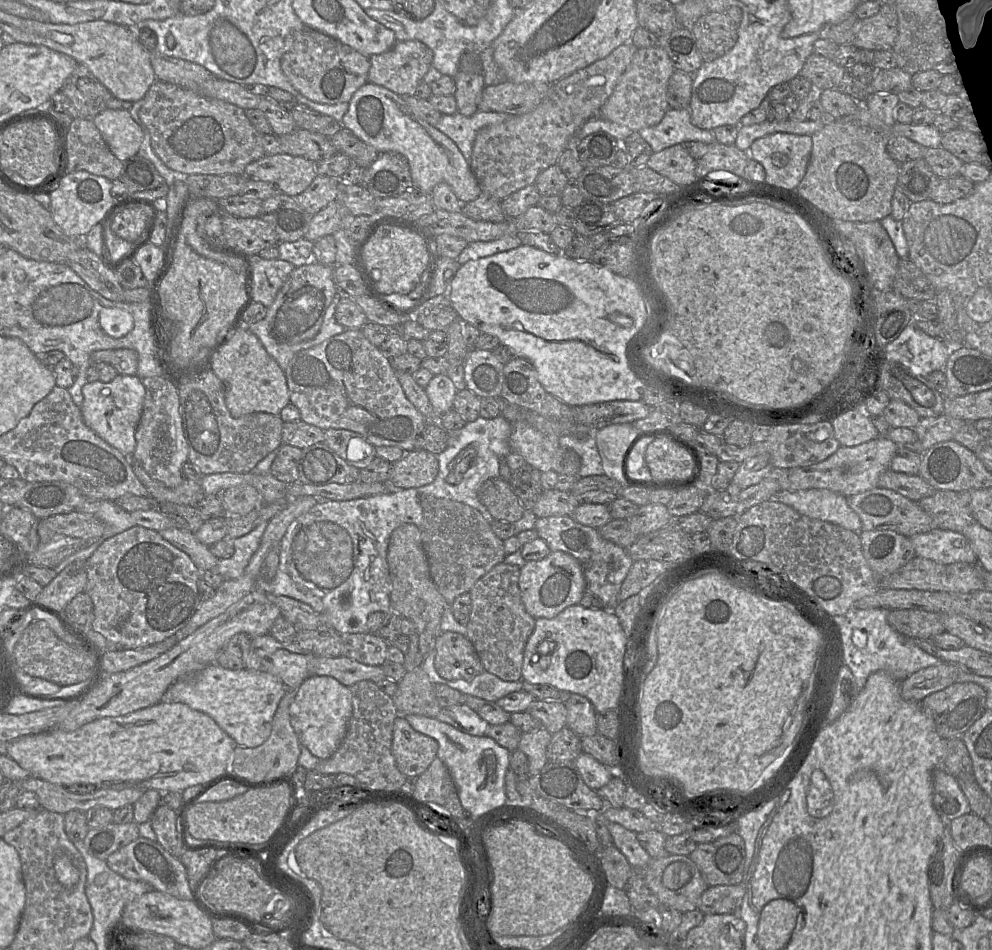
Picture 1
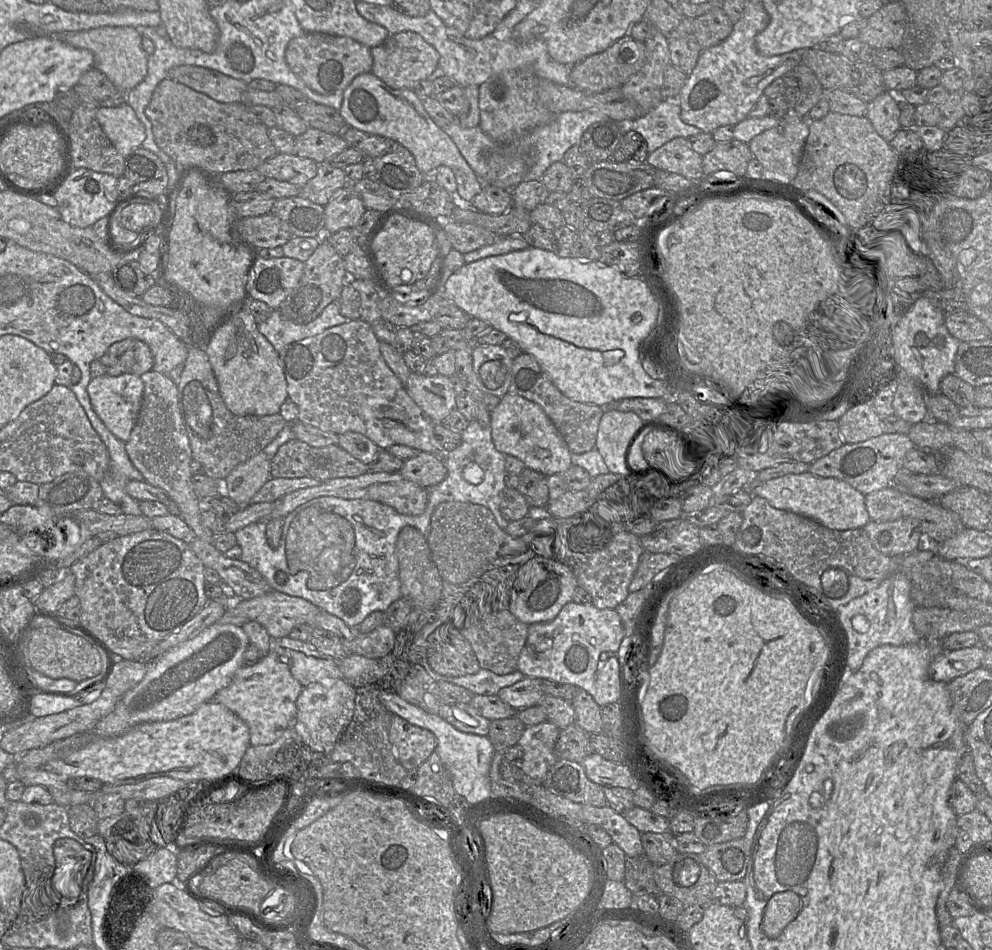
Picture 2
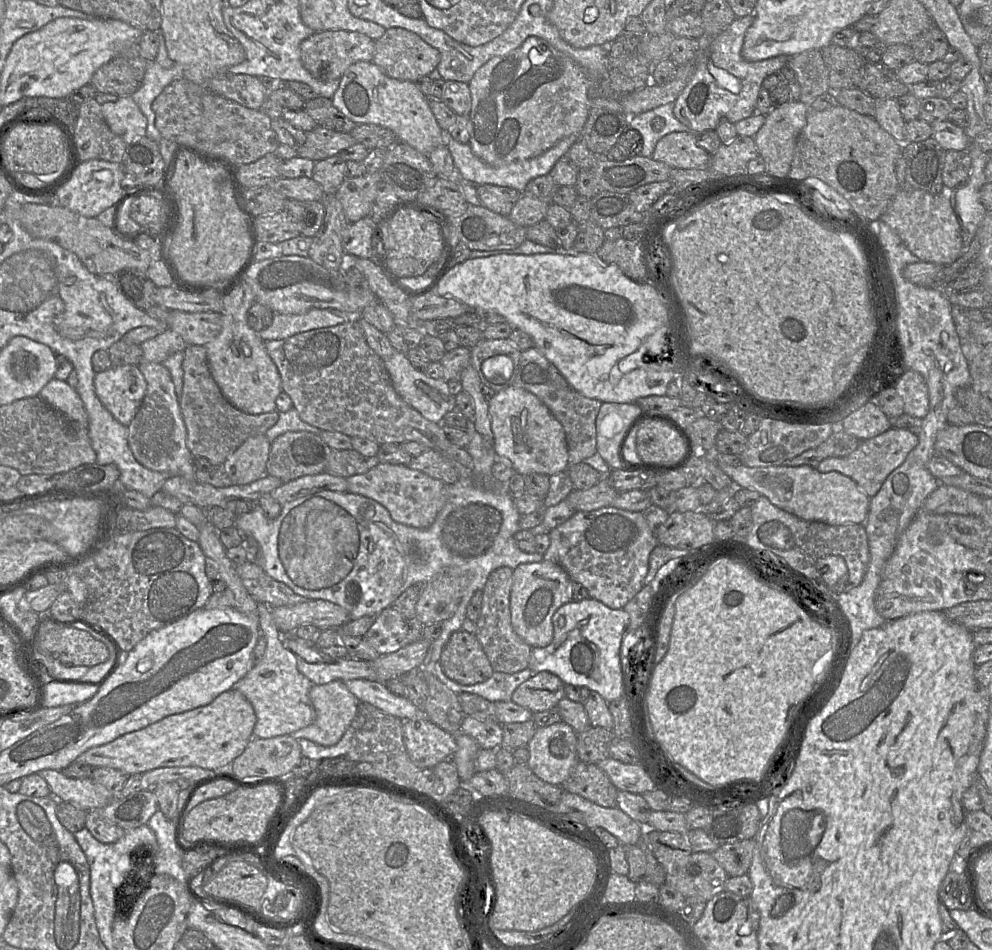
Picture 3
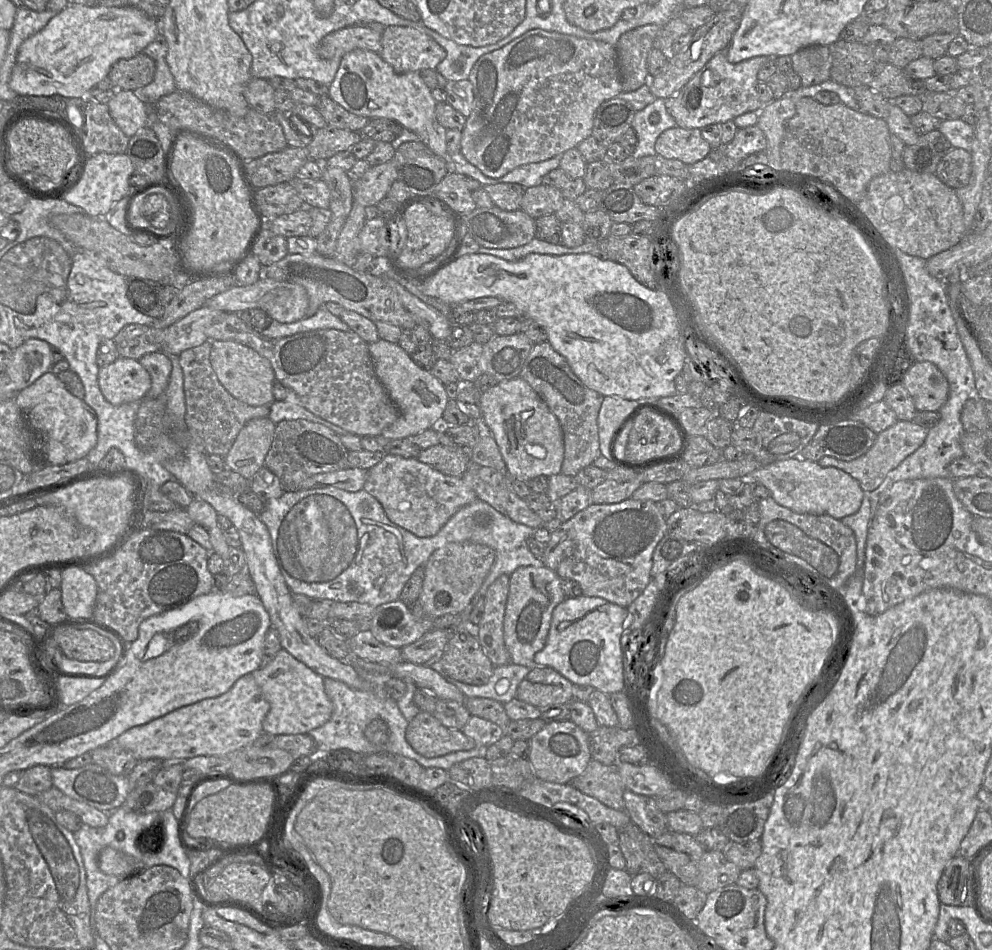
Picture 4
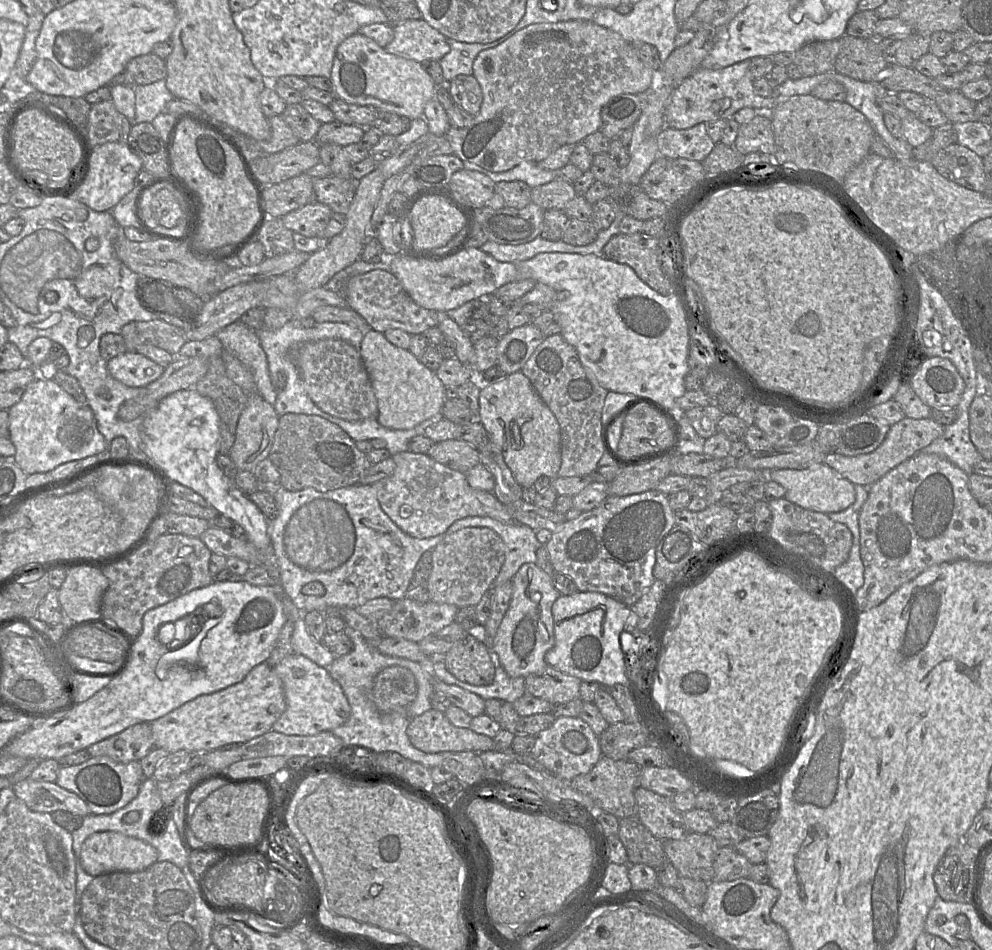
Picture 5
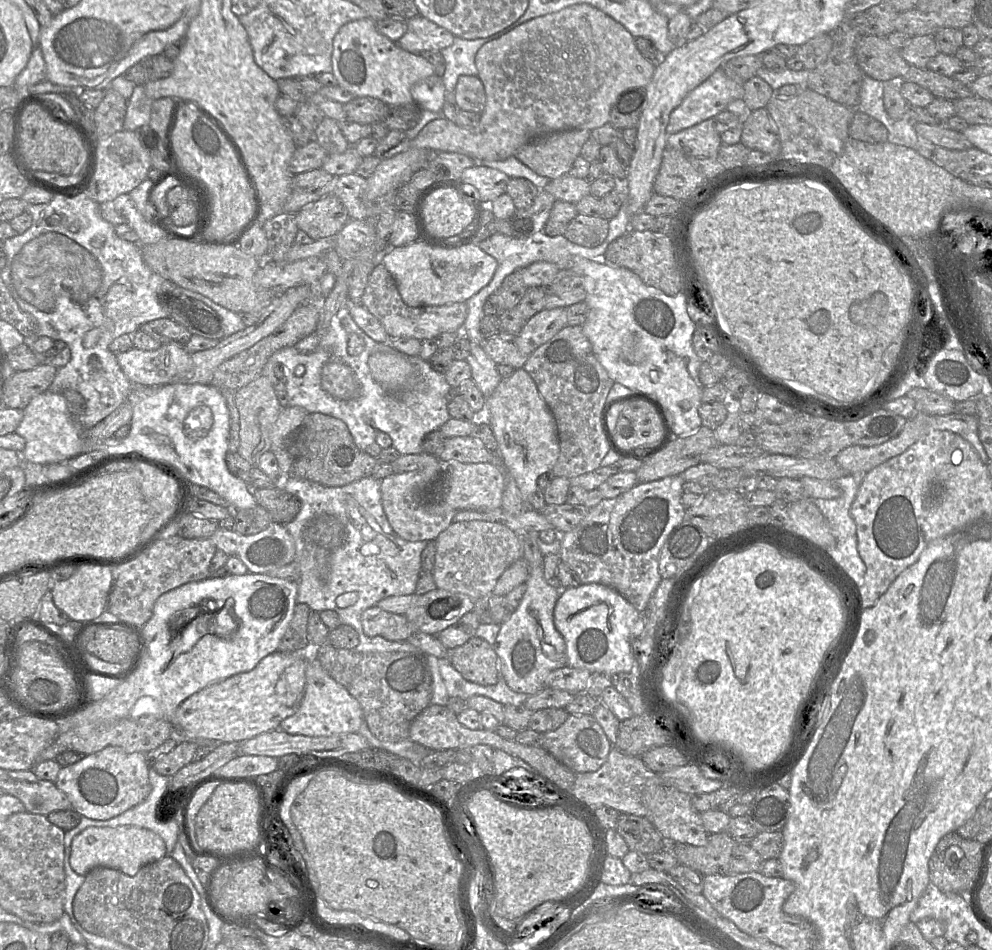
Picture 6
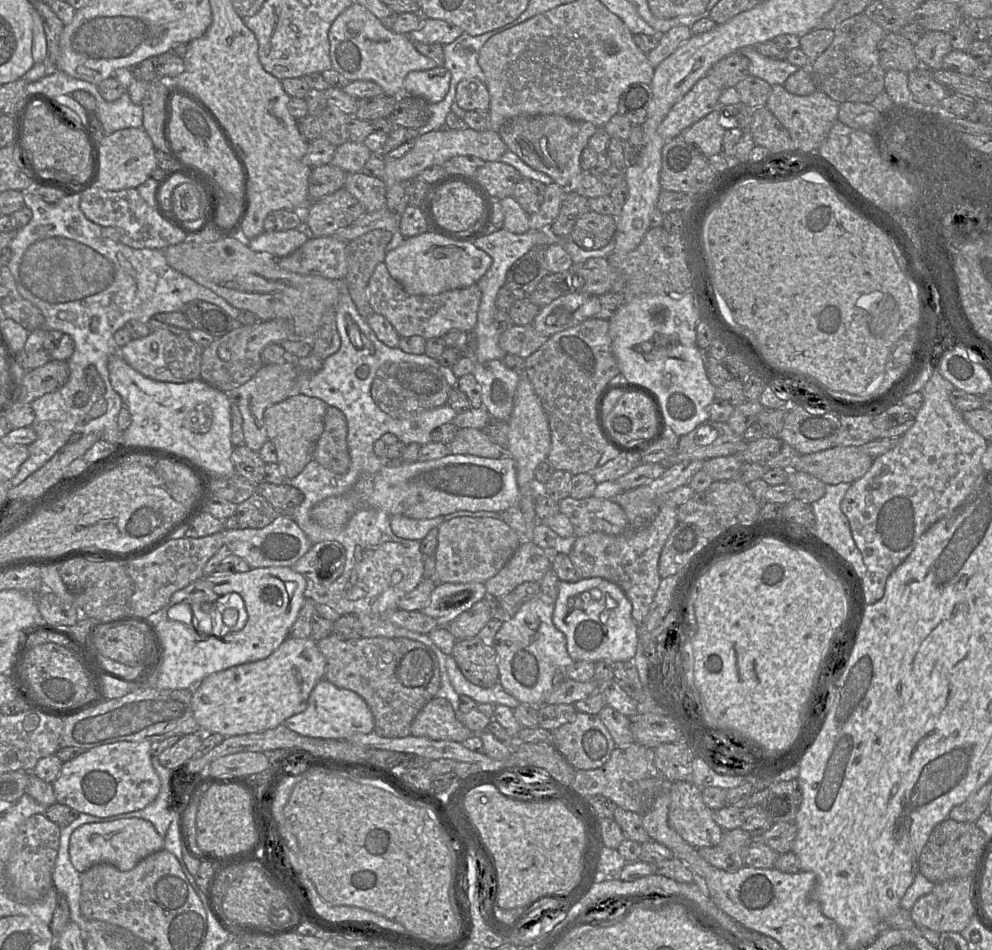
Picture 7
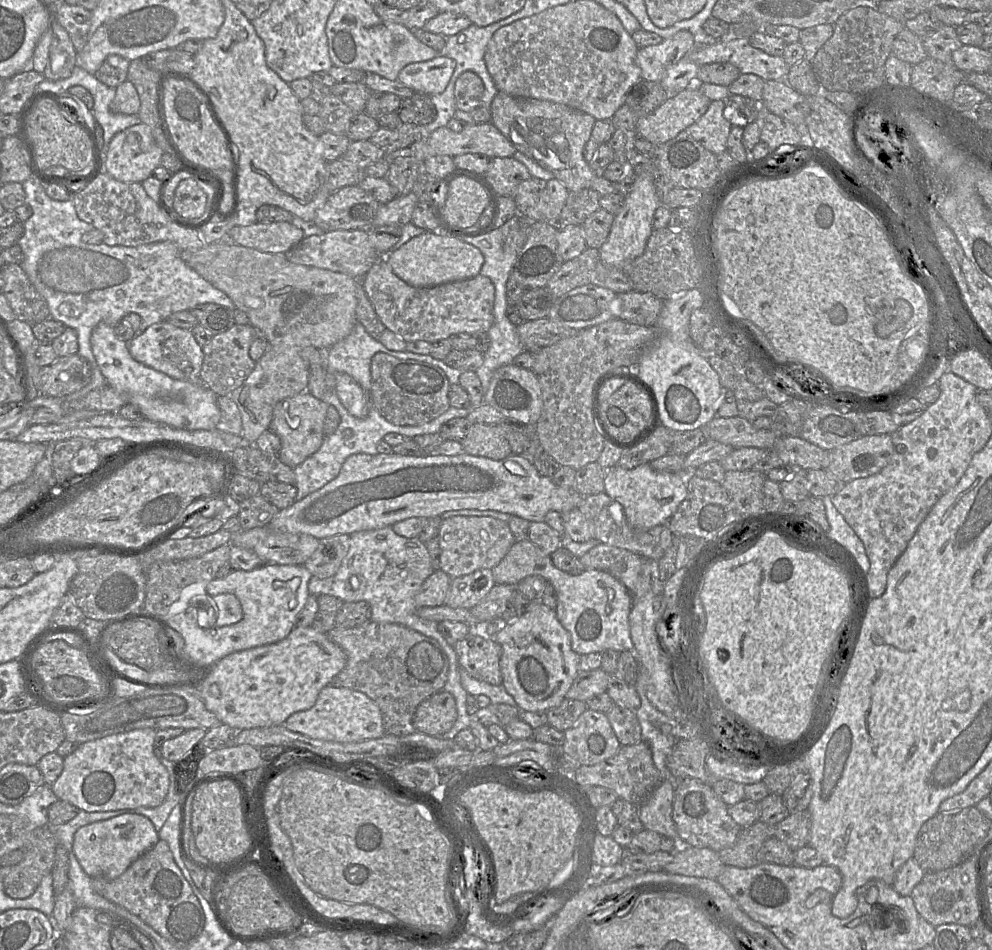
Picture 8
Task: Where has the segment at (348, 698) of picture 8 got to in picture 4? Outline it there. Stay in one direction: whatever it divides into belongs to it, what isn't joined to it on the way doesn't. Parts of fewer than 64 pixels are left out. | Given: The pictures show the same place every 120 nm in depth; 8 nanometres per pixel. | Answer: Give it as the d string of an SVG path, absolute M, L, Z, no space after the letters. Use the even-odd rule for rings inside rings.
M285 649L278 651L274 659L265 667L252 672L263 696L268 701L270 709L262 722L264 733L271 735L306 734L324 725L331 717L332 703L325 693L324 678L297 660Z

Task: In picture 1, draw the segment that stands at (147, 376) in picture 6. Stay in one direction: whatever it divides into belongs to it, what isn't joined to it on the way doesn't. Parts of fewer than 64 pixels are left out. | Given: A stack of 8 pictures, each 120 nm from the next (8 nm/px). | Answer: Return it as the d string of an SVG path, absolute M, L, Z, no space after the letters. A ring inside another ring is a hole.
M118 375L111 382L88 382L83 389L83 403L80 408L85 424L99 437L119 450L123 455L133 455L136 447L135 432L139 424L145 398L145 387L138 375Z

